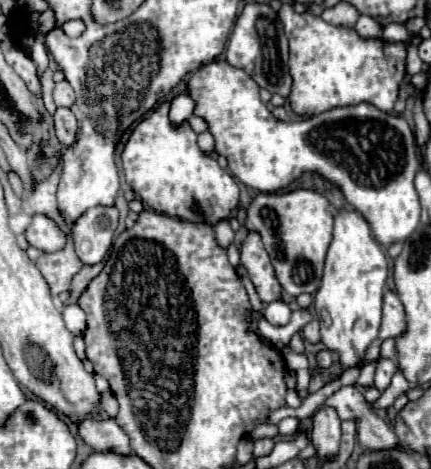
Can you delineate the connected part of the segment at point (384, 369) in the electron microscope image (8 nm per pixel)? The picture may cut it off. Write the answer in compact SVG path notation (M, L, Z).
M380 359L378 361L378 367L376 367L376 377L374 377L374 387L378 391L384 391L390 381L392 381L392 375L396 373L396 363L394 361L388 361L388 359Z

